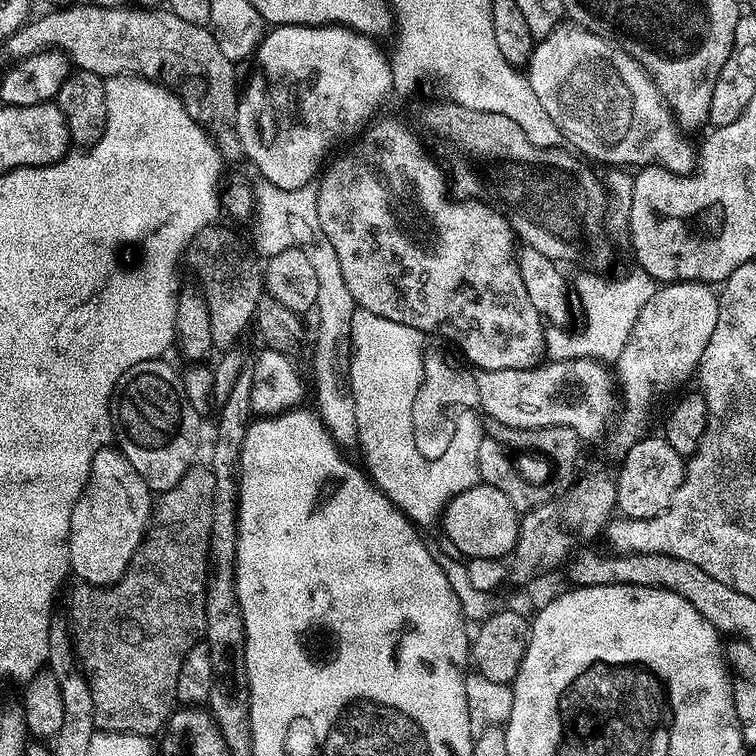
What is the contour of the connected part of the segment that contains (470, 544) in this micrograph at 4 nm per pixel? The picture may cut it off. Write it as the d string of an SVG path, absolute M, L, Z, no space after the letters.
M481 482L470 486L470 490L462 490L462 494L458 494L444 507L442 524L443 520L445 538L457 548L455 551L461 557L468 560L499 560L507 557L507 552L509 555L515 549L520 516L514 510L514 506L510 506L510 498L506 498L502 490L494 490L494 486Z

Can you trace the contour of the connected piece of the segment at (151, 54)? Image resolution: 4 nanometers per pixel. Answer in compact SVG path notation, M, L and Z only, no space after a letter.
M94 2L76 4L73 8L60 8L57 12L50 12L38 20L34 18L24 24L8 40L6 51L8 51L9 61L15 62L37 56L39 52L45 50L55 50L67 57L73 69L98 74L105 78L139 76L142 80L151 80L154 84L169 88L180 99L190 119L208 134L215 148L221 154L227 153L230 122L236 116L238 99L237 65L218 50L210 27L186 22L171 10L163 11L147 12L144 8L127 8L127 6L103 8Z

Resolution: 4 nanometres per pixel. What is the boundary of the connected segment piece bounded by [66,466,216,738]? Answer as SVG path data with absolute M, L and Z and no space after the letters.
M193 466L178 486L159 493L148 534L124 576L104 589L77 583L68 600L66 623L72 650L94 698L94 722L99 731L155 737L177 707L178 673L186 654L204 640L210 571L208 543L212 537L212 495L216 483L211 471L200 467Z

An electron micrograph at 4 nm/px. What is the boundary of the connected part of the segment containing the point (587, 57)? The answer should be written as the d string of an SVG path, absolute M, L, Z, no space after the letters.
M562 22L556 26L550 35L535 43L526 65L526 75L530 82L531 90L534 91L534 96L541 103L542 110L546 111L546 116L550 118L554 126L561 132L563 139L567 143L569 141L575 147L573 149L585 159L589 161L594 160L602 164L610 164L608 166L612 168L631 168L630 166L634 166L633 168L657 167L674 173L676 176L691 175L695 171L698 164L698 150L695 143L692 144L691 140L687 137L689 135L677 123L671 109L662 98L656 83L650 79L645 68L632 55L626 54L624 50L611 40L602 39L600 35L594 35L593 32L585 30L580 25Z

